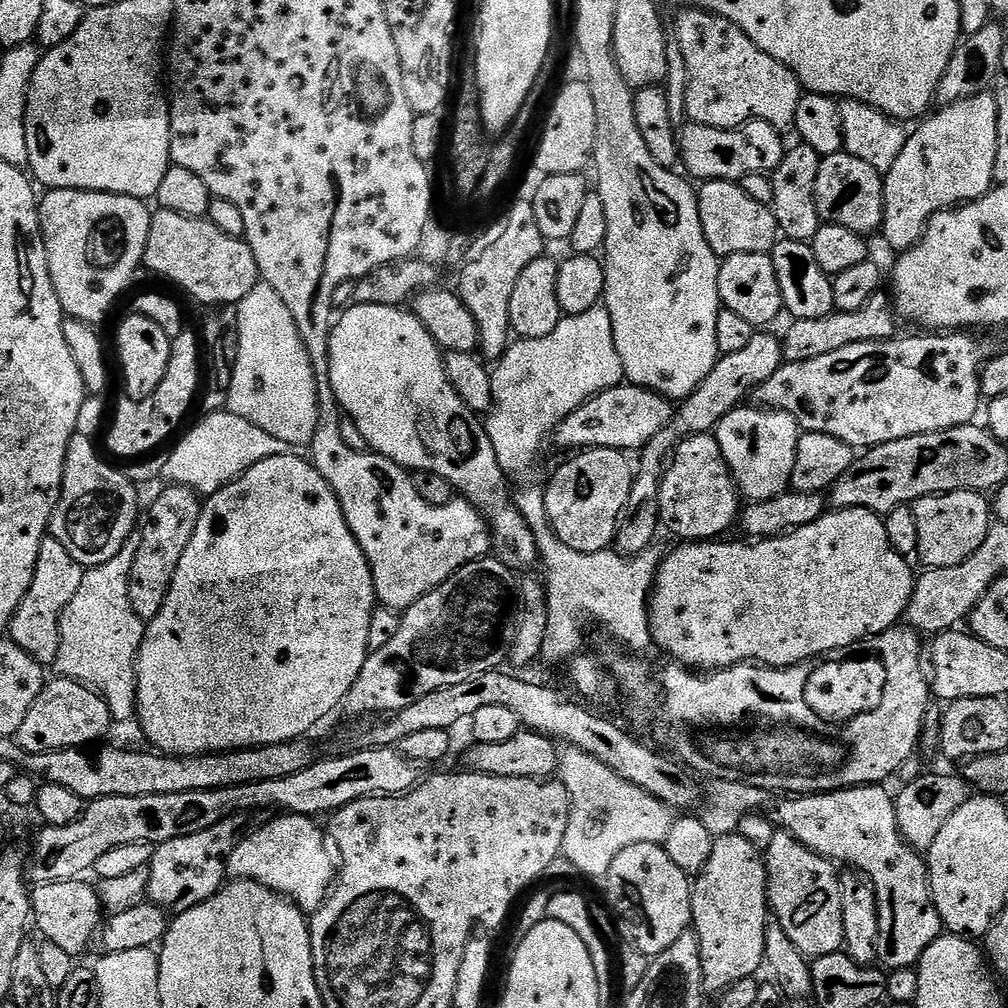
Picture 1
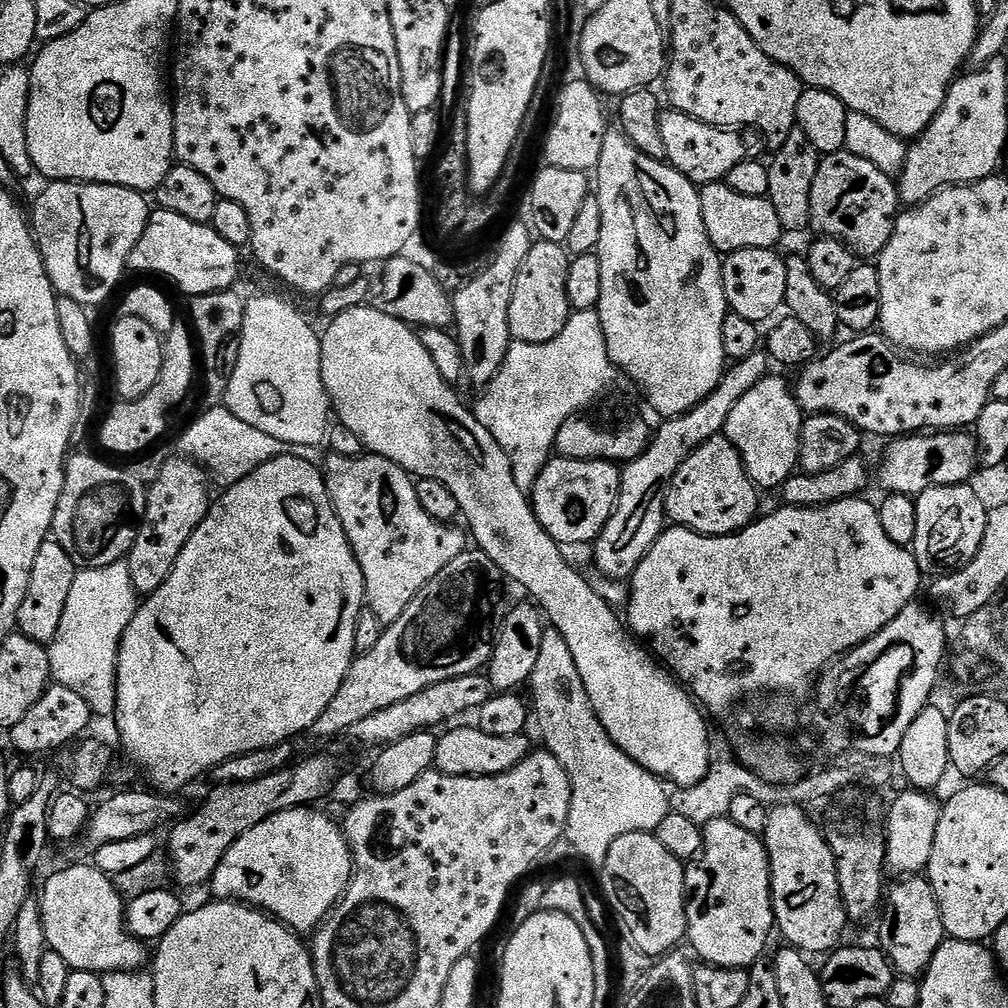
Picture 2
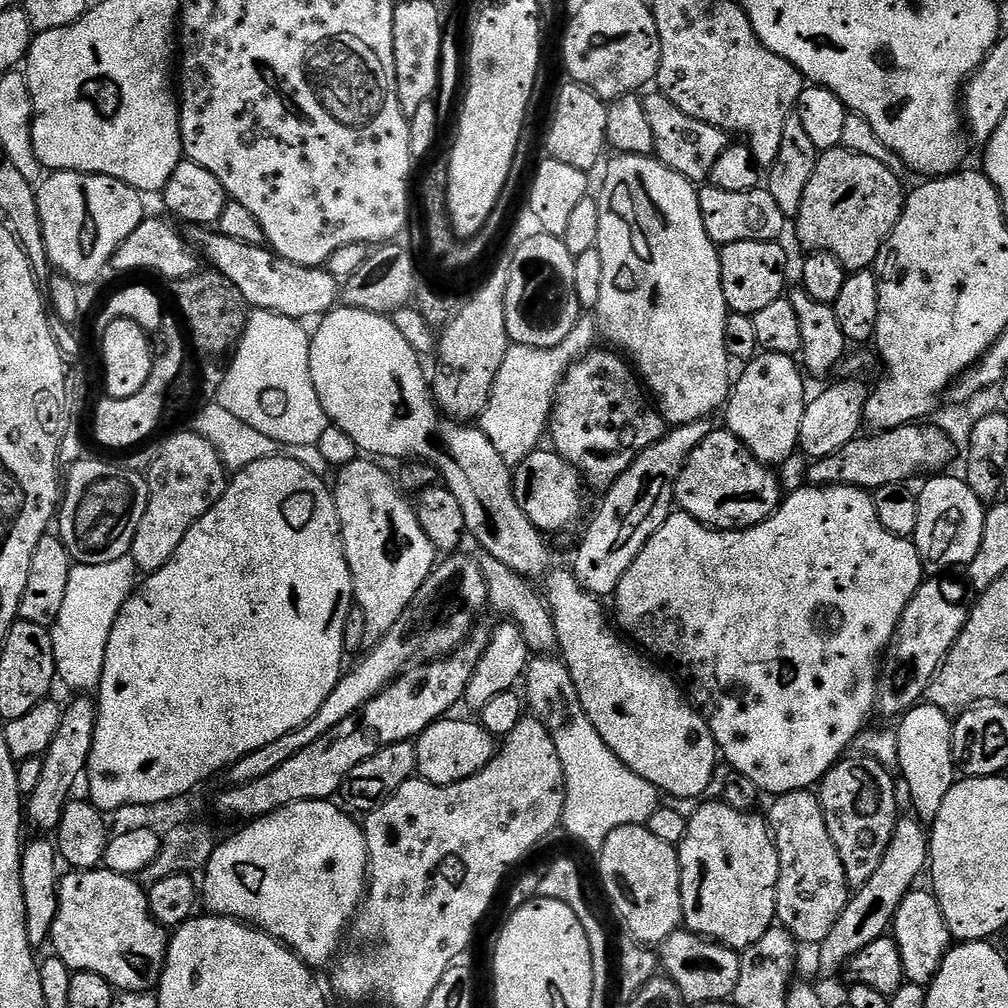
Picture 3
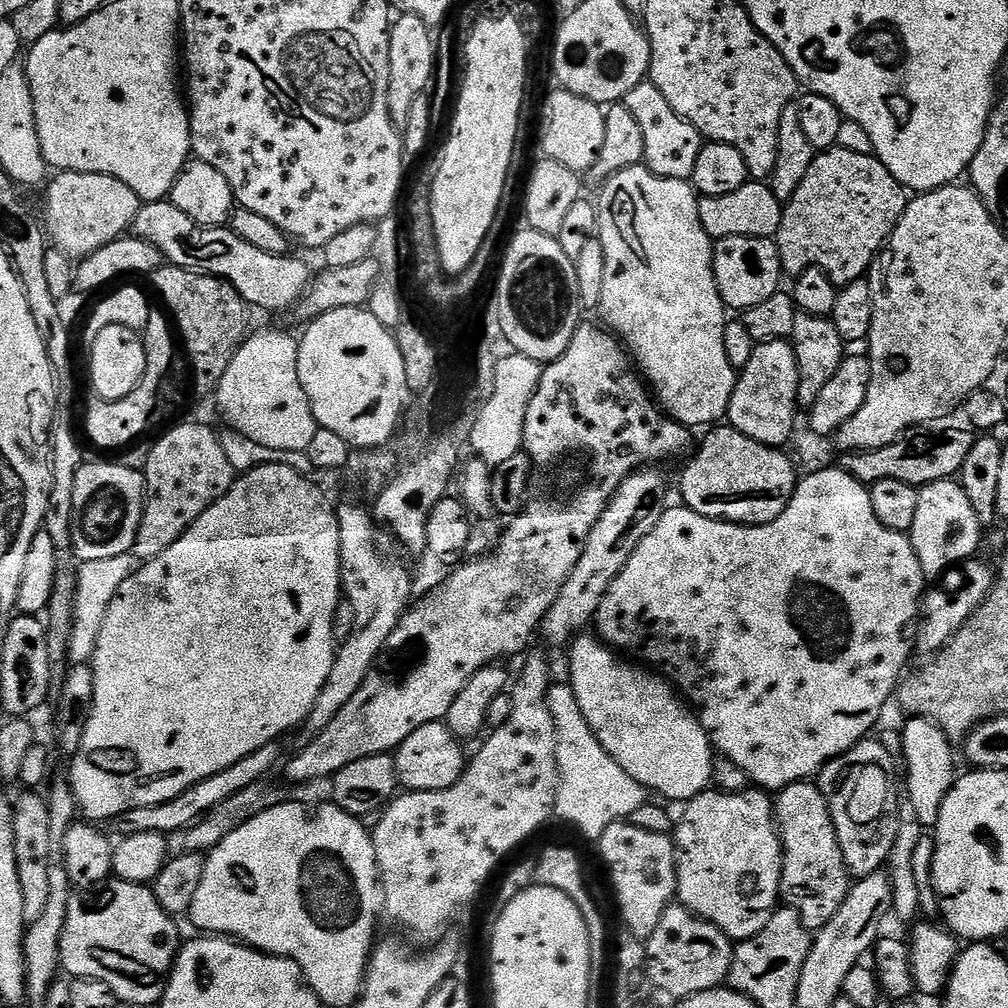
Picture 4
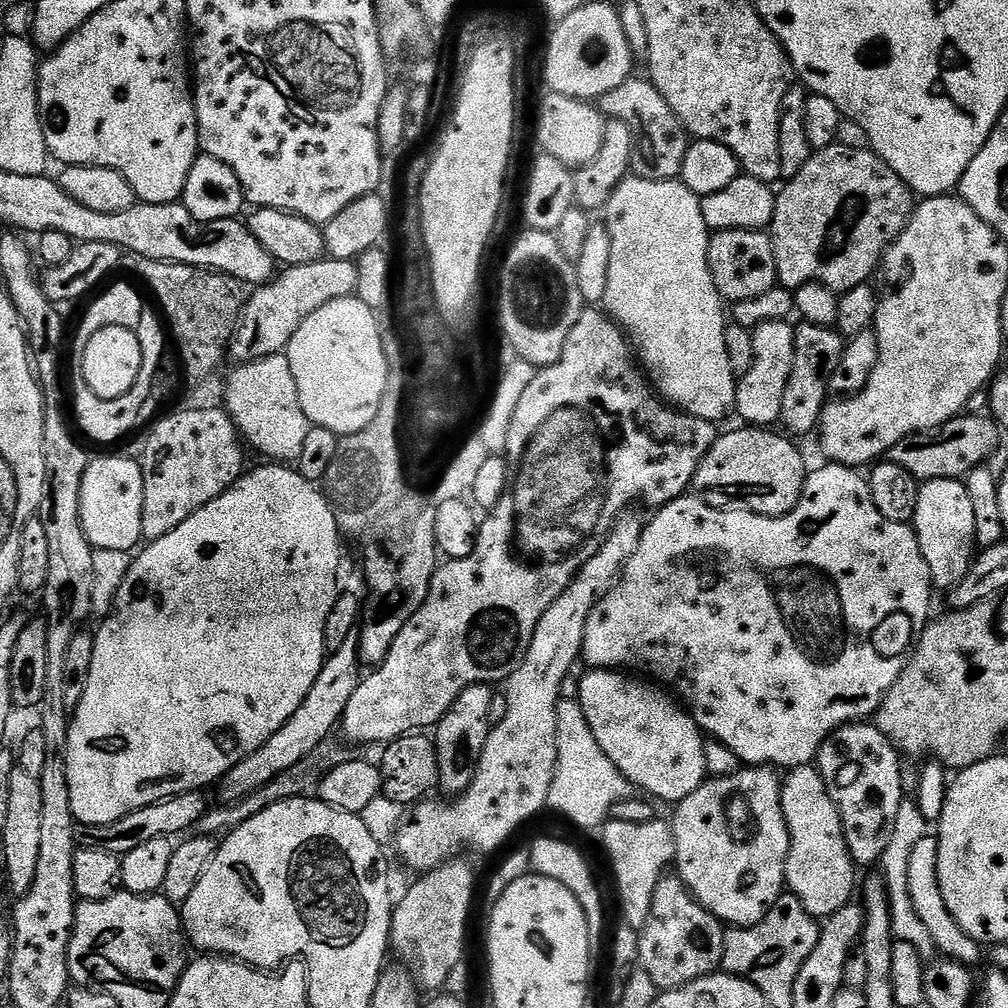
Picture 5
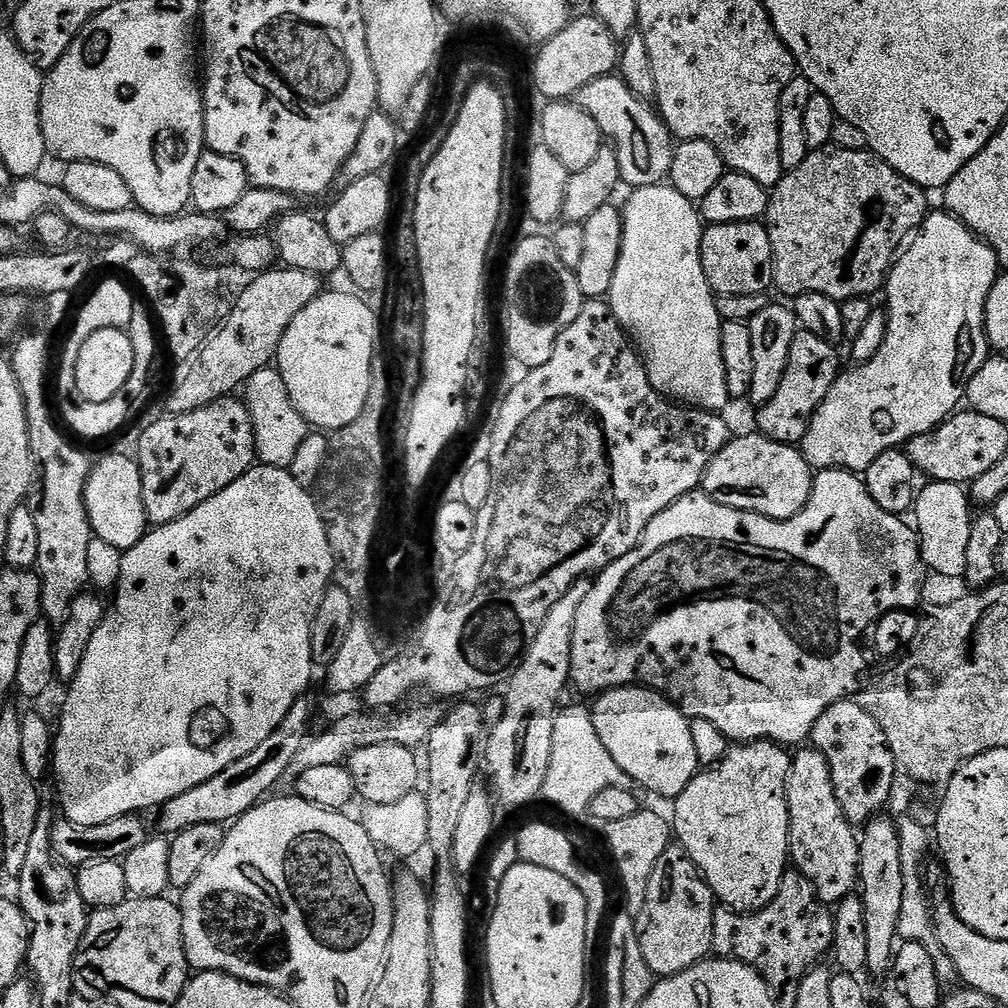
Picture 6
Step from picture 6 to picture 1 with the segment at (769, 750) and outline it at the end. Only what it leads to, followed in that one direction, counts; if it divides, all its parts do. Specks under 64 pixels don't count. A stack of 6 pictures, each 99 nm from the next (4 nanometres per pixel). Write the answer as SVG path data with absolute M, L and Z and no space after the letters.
M738 834L715 837L710 862L706 862L704 869L692 880L692 928L700 947L705 993L722 993L734 986L734 982L756 976L759 968L765 967L766 926L769 919L768 875L761 849L750 846L750 842Z

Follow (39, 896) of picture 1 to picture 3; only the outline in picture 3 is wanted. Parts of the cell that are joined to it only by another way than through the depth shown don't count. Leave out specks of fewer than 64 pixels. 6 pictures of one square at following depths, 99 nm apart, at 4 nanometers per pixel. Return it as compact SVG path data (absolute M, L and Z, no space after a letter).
M106 867L90 868L87 870L68 870L60 877L60 901L58 902L58 910L56 917L52 923L52 935L50 944L55 955L60 957L62 962L66 962L66 966L73 972L93 972L102 978L106 978L106 982L110 982L113 989L125 992L152 992L160 983L160 976L164 972L164 963L168 957L168 941L169 933L148 915L148 894L147 891L133 877L123 876L117 872L112 872Z

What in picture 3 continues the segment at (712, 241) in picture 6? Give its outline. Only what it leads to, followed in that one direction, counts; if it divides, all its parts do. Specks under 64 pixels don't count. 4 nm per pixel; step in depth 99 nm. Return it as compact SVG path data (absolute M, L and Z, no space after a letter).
M763 240L762 242L734 242L720 248L720 281L722 294L728 303L729 313L753 316L758 310L770 306L770 302L785 295L784 283L788 280L788 256L783 243Z

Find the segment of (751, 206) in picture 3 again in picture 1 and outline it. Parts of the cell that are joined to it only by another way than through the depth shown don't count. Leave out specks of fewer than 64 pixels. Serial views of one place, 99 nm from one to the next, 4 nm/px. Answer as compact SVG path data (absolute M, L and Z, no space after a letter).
M705 180L699 185L696 201L698 214L702 222L702 234L706 234L706 242L710 242L710 250L721 258L734 254L758 254L759 252L771 253L778 239L776 219L769 205L754 202L746 190L740 188L739 183L730 180Z

